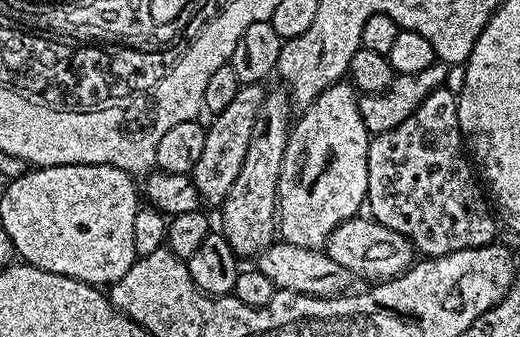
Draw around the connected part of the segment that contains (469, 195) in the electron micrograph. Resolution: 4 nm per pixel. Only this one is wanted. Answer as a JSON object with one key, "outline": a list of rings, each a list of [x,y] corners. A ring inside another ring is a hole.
{"outline":[[[442,86],[430,93],[430,97],[426,97],[426,101],[422,101],[422,105],[418,105],[418,109],[414,109],[414,113],[410,113],[410,117],[402,121],[402,125],[381,135],[371,136],[368,144],[366,207],[367,210],[372,210],[369,211],[371,218],[386,225],[386,229],[394,229],[394,233],[402,233],[421,256],[433,259],[458,253],[462,249],[487,247],[497,238],[497,220],[494,218],[493,208],[478,182],[477,172],[466,154],[464,137],[460,133],[456,104],[458,95],[455,90],[448,90],[447,86]]]}

